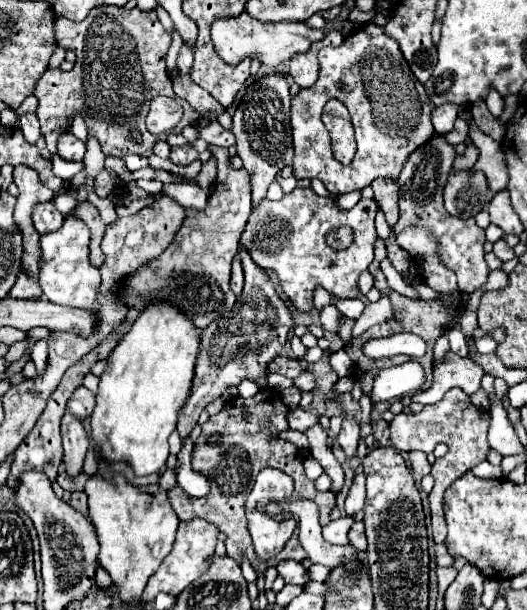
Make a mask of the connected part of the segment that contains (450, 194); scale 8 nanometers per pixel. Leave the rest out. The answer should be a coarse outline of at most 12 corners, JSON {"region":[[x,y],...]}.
{"region":[[482,171],[448,177],[444,205],[450,215],[474,217],[488,205]]}

